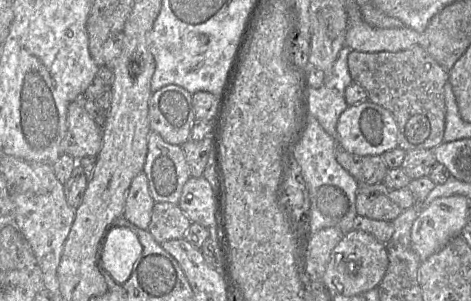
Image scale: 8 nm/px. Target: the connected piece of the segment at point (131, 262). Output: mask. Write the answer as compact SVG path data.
M111 226L107 231L100 253L103 272L108 272L117 283L125 283L142 254L143 246L136 232L126 226Z

